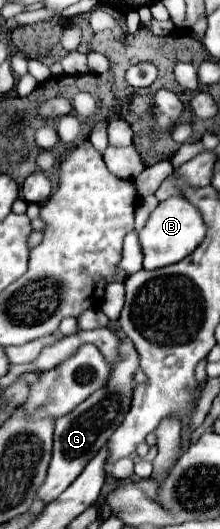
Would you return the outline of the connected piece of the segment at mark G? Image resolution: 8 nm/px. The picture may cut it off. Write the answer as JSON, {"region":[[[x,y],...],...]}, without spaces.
{"region":[[[124,339],[120,345],[122,359],[114,365],[112,379],[106,387],[90,395],[86,401],[82,401],[74,411],[68,415],[56,419],[56,431],[54,431],[54,449],[52,459],[48,465],[46,479],[36,493],[36,499],[42,503],[52,503],[86,467],[86,463],[100,451],[100,447],[110,439],[110,435],[118,429],[118,425],[124,421],[130,401],[132,401],[132,389],[134,389],[134,371],[138,369],[138,355],[130,339]]]}

